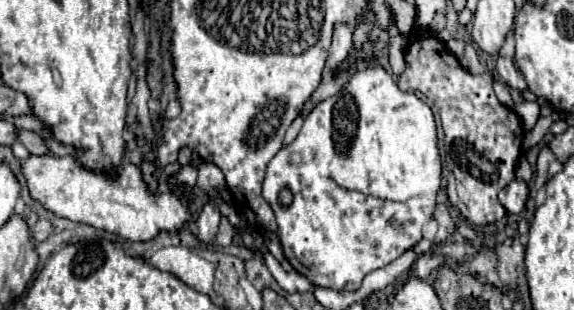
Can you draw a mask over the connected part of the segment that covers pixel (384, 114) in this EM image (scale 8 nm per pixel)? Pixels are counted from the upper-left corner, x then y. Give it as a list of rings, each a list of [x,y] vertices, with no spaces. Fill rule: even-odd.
[[[370,66],[366,70],[358,70],[350,78],[350,82],[336,96],[326,98],[324,102],[320,102],[310,112],[310,116],[306,118],[302,130],[294,138],[294,142],[288,144],[286,148],[282,148],[272,158],[272,162],[268,164],[266,178],[264,178],[264,184],[262,184],[262,196],[270,204],[270,208],[274,210],[276,224],[278,224],[278,238],[282,242],[284,256],[298,274],[306,276],[314,286],[322,286],[322,288],[330,288],[330,290],[338,290],[338,292],[340,292],[340,288],[342,290],[358,290],[362,278],[368,272],[388,266],[390,262],[394,262],[398,256],[402,256],[406,250],[414,248],[422,240],[422,226],[432,218],[432,212],[436,208],[436,196],[438,196],[438,190],[440,190],[440,174],[442,174],[442,162],[440,162],[440,154],[438,154],[436,124],[434,124],[432,110],[416,94],[402,92],[396,86],[396,82],[392,80],[392,76],[384,68]],[[282,186],[288,186],[292,190],[292,194],[294,194],[294,202],[288,208],[278,206],[278,200],[276,200],[278,190]]]

